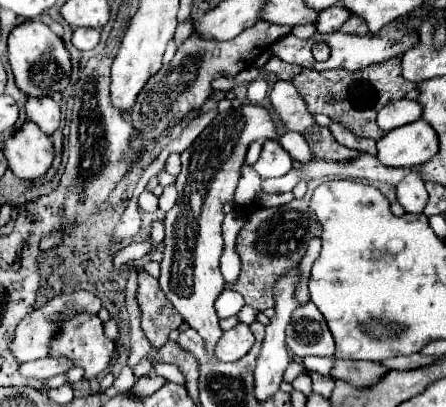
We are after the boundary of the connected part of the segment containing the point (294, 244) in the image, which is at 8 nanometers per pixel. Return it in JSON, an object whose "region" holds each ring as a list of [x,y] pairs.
{"region":[[[309,184],[309,190],[301,200],[293,200],[279,208],[257,208],[257,210],[251,208],[247,214],[247,220],[235,244],[235,252],[241,258],[241,274],[235,280],[235,284],[229,284],[229,288],[241,292],[245,302],[255,310],[263,312],[267,308],[273,308],[273,286],[277,278],[281,278],[283,272],[297,266],[307,252],[309,238],[319,236],[321,224],[317,222],[315,214],[309,212],[309,198],[313,190],[315,184]]]}

